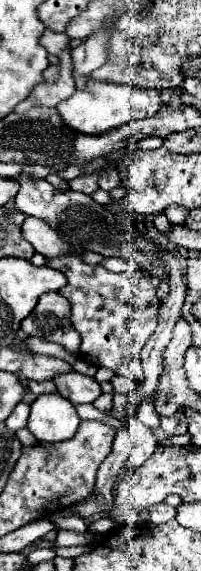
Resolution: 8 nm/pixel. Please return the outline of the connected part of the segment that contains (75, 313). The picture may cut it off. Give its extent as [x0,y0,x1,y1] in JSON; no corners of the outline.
[22,217,160,381]

